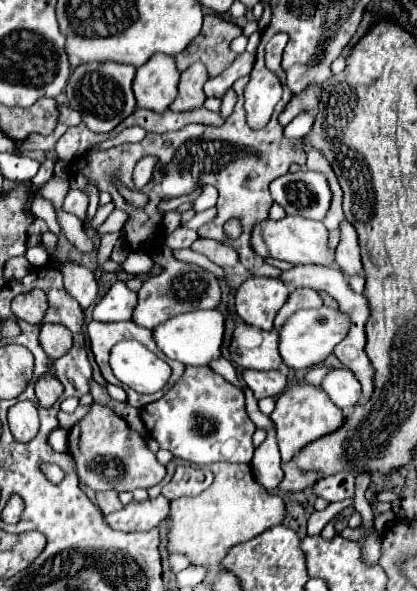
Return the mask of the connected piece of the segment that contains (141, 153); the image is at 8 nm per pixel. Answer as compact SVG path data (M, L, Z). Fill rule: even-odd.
M277 33L273 36L265 47L265 63L268 69L279 75L279 79L283 87L283 96L281 101L275 107L275 113L271 117L271 121L255 131L245 123L245 111L243 111L243 89L249 81L249 77L241 77L235 81L233 89L237 93L237 105L231 113L231 117L219 125L185 125L179 131L173 133L147 133L147 137L139 143L127 143L127 145L119 145L119 147L111 147L111 149L91 149L85 155L81 155L79 159L71 161L71 171L73 175L83 175L89 183L93 183L99 191L107 191L113 197L113 205L125 205L125 213L129 215L127 223L123 225L123 233L125 233L125 241L127 247L131 251L153 251L153 245L157 243L157 239L163 235L163 215L159 213L159 203L173 199L173 197L181 197L187 191L195 191L199 185L213 185L219 191L219 201L217 201L217 225L215 223L207 223L205 227L199 229L201 237L209 237L209 239L219 239L219 241L227 241L227 237L223 232L223 225L229 219L239 219L241 221L241 237L227 241L237 253L241 263L251 271L257 261L255 261L255 253L251 253L251 225L255 221L261 221L267 217L267 211L273 203L271 195L269 195L269 183L287 173L291 163L305 163L305 151L303 151L303 139L287 139L283 137L283 127L277 123L277 115L281 113L281 109L285 107L285 103L291 100L291 91L285 86L286 73L281 67L283 49L289 41L287 33ZM153 155L159 159L159 163L153 169L153 177L147 183L147 187L143 191L149 191L149 205L139 211L133 209L131 205L127 205L119 193L115 191L115 187L109 183L111 173L117 173L121 177L121 181L125 185L133 185L131 175L135 165L147 157Z

